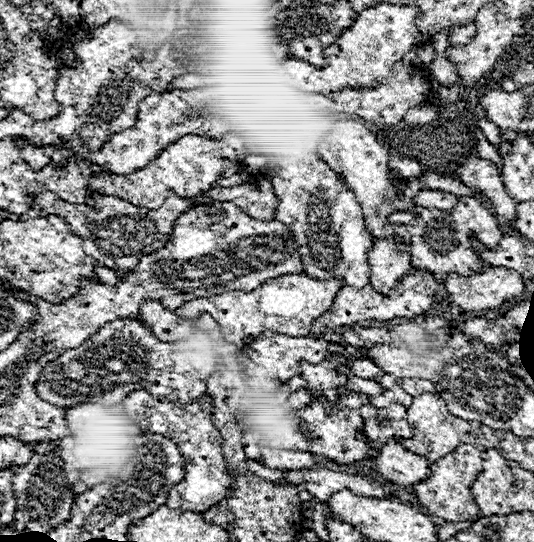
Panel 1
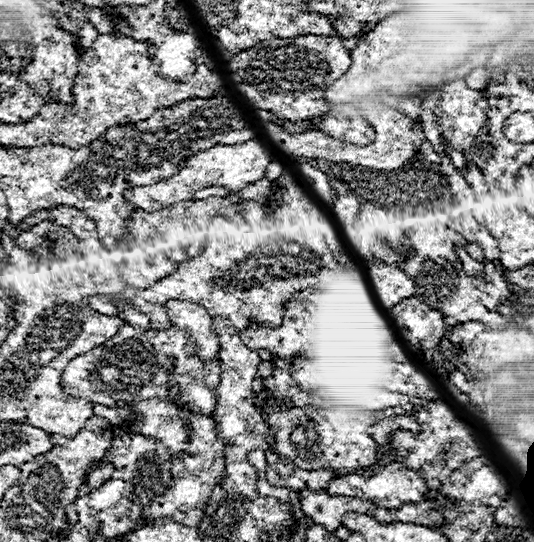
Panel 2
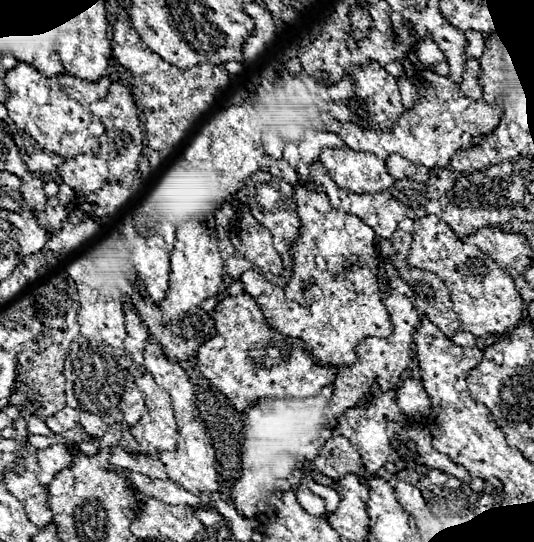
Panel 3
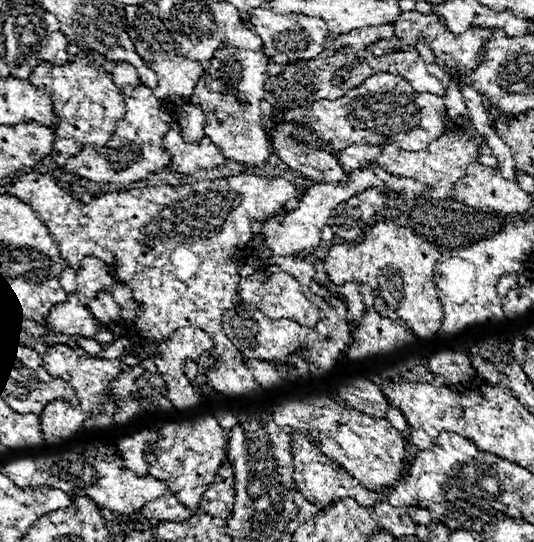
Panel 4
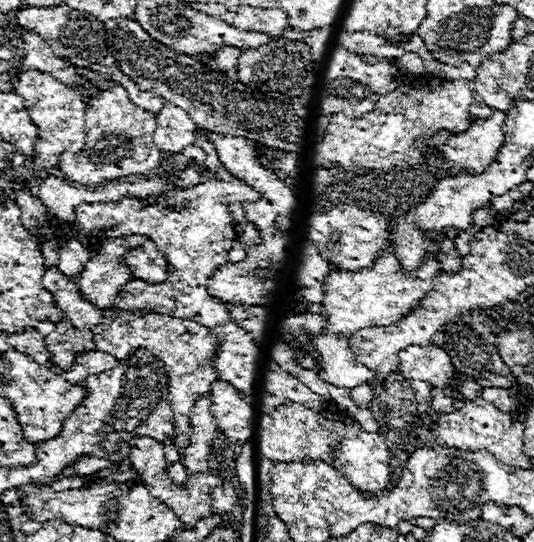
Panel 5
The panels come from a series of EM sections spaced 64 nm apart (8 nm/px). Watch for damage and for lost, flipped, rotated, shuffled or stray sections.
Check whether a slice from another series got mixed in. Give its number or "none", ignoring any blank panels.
none

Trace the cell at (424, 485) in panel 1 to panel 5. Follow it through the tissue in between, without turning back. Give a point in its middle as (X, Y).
(510, 517)

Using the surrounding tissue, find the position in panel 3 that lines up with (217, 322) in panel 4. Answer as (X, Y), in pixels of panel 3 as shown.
(265, 175)

